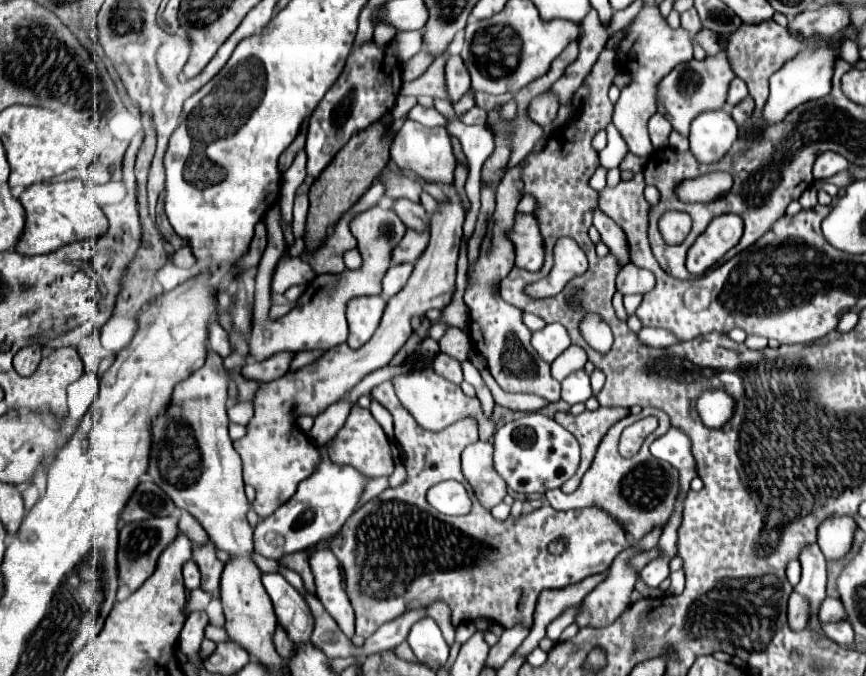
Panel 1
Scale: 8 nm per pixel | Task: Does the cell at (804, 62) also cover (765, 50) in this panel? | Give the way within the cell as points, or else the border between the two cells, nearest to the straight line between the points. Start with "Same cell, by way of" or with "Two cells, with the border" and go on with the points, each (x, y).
Two cells, with the border (763, 107), (768, 99), (771, 75), (774, 75), (774, 72), (788, 61), (788, 58), (792, 58), (793, 55), (798, 54), (802, 49)

